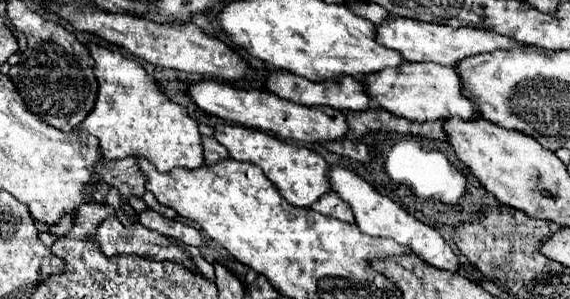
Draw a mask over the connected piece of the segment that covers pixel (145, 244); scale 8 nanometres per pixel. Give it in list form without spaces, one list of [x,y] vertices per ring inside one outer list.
[[[112,189],[112,191],[108,193],[106,203],[108,203],[108,205],[112,205],[112,207],[118,211],[118,215],[116,215],[114,219],[104,221],[104,223],[98,227],[96,241],[98,241],[100,249],[104,251],[104,255],[108,255],[108,257],[114,257],[114,255],[142,255],[142,257],[156,259],[156,261],[160,261],[160,259],[166,259],[166,261],[176,261],[176,263],[186,265],[188,269],[196,269],[194,261],[190,259],[190,255],[188,255],[186,251],[178,249],[178,247],[176,247],[176,245],[172,245],[172,243],[168,243],[168,241],[166,241],[160,233],[156,233],[156,231],[148,231],[148,229],[146,229],[144,225],[140,225],[140,223],[132,223],[132,221],[124,215],[124,211],[120,209],[122,197],[118,195],[118,191],[116,191],[116,189]]]

